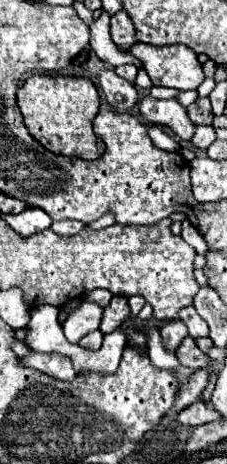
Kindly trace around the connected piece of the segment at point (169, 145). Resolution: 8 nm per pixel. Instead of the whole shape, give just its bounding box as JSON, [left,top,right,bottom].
[148,126,180,152]

